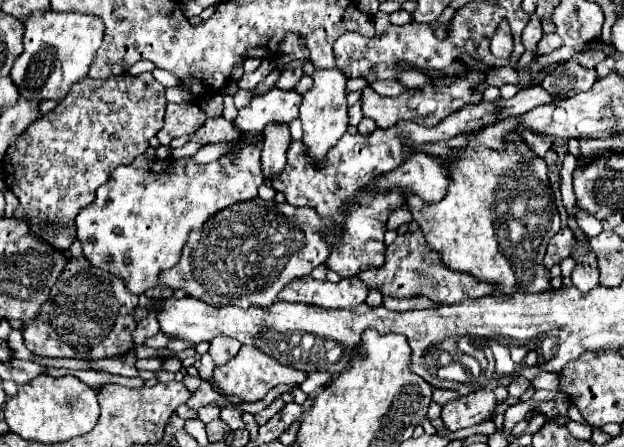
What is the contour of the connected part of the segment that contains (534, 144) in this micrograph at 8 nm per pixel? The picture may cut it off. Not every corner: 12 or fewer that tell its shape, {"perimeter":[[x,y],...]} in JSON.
{"perimeter":[[522,131],[524,143],[544,157],[552,139],[532,131]]}

